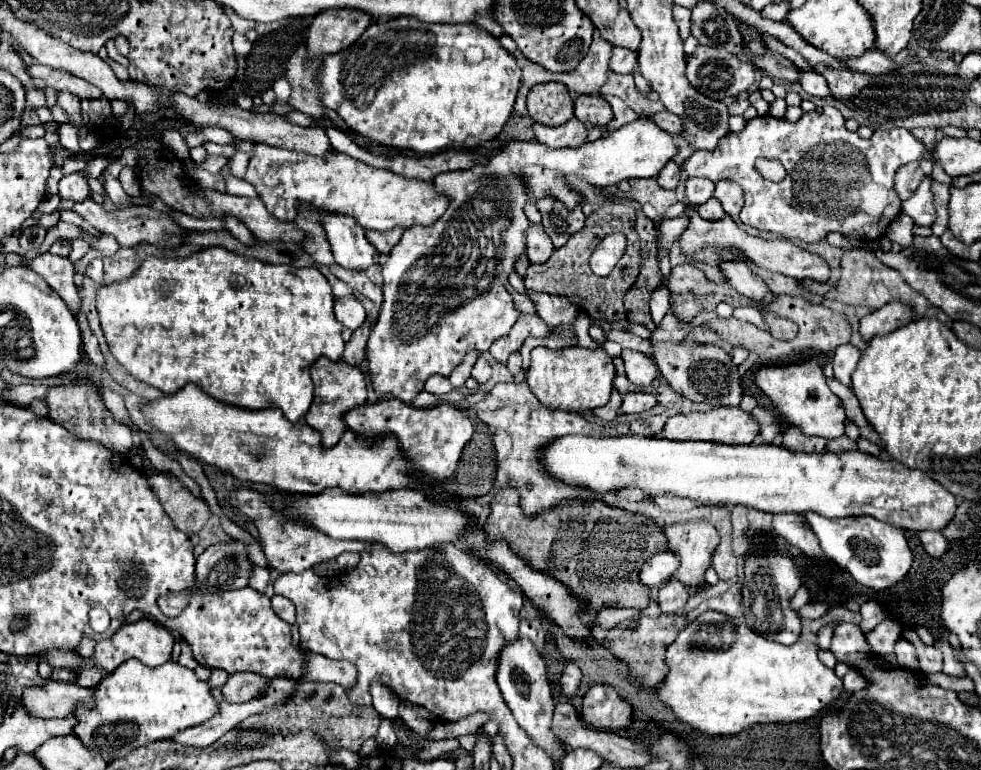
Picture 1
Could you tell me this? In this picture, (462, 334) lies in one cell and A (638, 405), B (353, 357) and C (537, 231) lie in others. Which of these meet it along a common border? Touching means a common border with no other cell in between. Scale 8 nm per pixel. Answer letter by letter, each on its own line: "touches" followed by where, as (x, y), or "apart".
A: apart
B: touches (366, 345)
C: touches (524, 239)

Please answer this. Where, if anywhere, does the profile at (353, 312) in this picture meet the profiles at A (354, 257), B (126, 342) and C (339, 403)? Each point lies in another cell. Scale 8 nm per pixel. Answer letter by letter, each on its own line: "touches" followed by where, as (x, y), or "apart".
A: apart
B: touches (335, 316)
C: apart

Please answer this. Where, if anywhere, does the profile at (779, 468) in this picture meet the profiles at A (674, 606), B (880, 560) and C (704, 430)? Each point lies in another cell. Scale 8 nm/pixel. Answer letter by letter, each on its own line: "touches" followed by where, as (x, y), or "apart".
A: apart
B: touches (855, 516)
C: touches (706, 440)

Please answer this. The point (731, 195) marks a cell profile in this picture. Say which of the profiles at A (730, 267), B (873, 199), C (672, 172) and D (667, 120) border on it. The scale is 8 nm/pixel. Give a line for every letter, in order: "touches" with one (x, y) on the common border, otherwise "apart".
A: apart
B: touches (741, 188)
C: apart
D: apart

